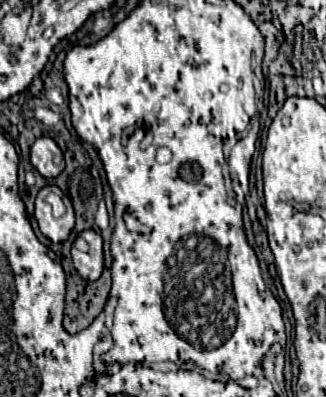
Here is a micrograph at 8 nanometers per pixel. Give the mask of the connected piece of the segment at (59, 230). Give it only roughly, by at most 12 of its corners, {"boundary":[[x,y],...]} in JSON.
{"boundary":[[45,191],[35,199],[35,219],[41,233],[53,243],[69,237],[75,225],[67,199],[65,215],[55,219]]}

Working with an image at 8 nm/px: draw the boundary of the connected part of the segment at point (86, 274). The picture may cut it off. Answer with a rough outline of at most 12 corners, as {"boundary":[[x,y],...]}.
{"boundary":[[93,229],[71,245],[75,271],[97,281],[103,271],[103,241]]}

